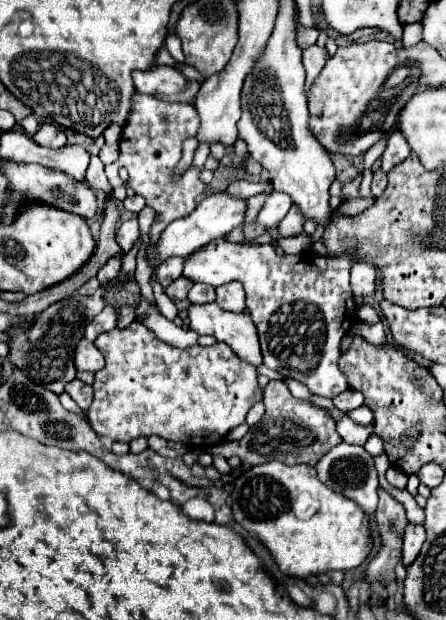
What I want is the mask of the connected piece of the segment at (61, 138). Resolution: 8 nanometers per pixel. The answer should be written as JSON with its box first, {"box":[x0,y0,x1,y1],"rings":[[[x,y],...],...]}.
{"box":[34,123,66,149],"rings":[[[40,123],[40,129],[34,135],[34,141],[38,145],[42,145],[42,147],[58,149],[58,147],[66,145],[66,135],[64,135],[64,131],[60,127],[56,127],[52,123]]]}

